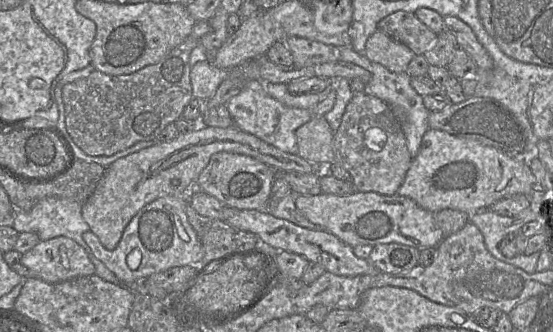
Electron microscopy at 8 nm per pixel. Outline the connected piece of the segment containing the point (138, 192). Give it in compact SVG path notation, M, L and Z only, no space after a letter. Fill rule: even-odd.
M199 125L191 133L179 135L172 141L144 148L119 158L105 168L103 177L93 194L82 205L82 217L104 247L113 250L118 245L128 223L145 205L160 197L181 196L188 186L197 181L211 156L219 152L250 156L277 172L313 174L319 178L324 172L330 174L331 164L311 163L299 155L283 152L235 126L216 128Z

